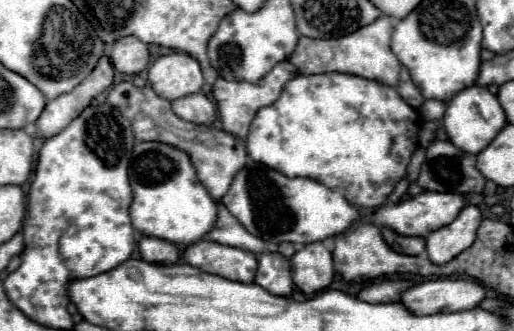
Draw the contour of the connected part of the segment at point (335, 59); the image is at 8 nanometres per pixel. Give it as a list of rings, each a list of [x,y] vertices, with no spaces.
[[[380,16],[374,24],[360,28],[358,32],[352,32],[350,36],[332,38],[332,40],[314,40],[302,36],[296,50],[290,56],[290,62],[298,66],[300,74],[326,74],[326,72],[340,72],[340,74],[352,74],[362,76],[368,80],[376,80],[386,86],[398,84],[400,74],[400,62],[390,50],[390,38],[392,38],[392,18]]]

